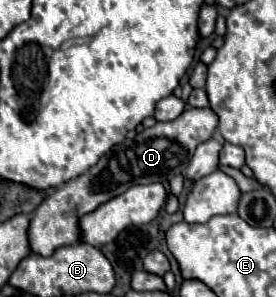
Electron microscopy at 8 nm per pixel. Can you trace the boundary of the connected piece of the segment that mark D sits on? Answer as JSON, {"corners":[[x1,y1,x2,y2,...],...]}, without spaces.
{"corners":[[190,107,176,121,156,123,154,127,148,127,142,133,138,133,132,141,126,139,124,143,114,145,92,169,58,187,34,211,28,225,28,245,32,253,40,253,42,257,48,257,48,253,52,253,52,249,58,249,60,245,76,245,80,239,80,231,78,231,80,217,94,211,98,205,106,203,108,199,124,193,130,185,154,183,154,181,168,185,172,175,186,171,188,161,192,159,196,147,202,141,212,139,216,127,218,127,218,117,210,107,208,109]]}

